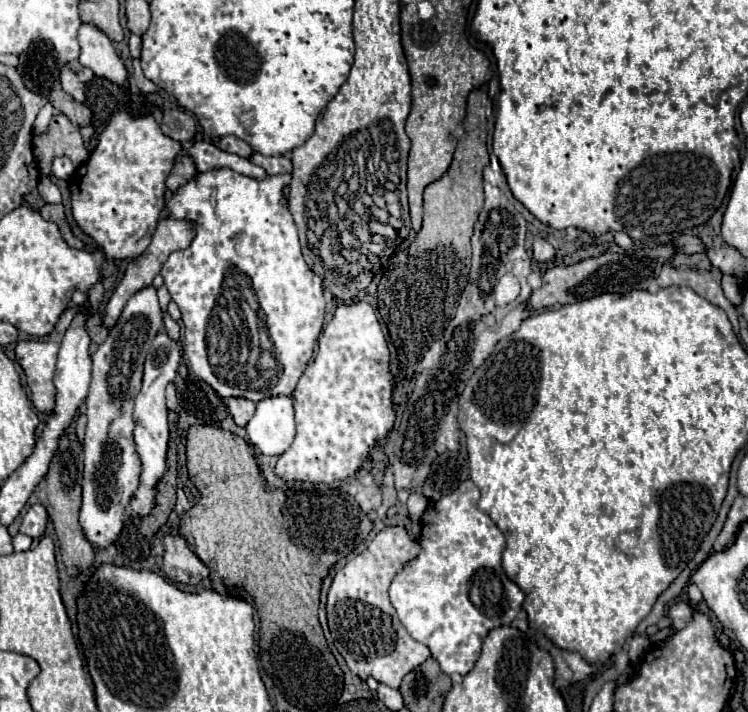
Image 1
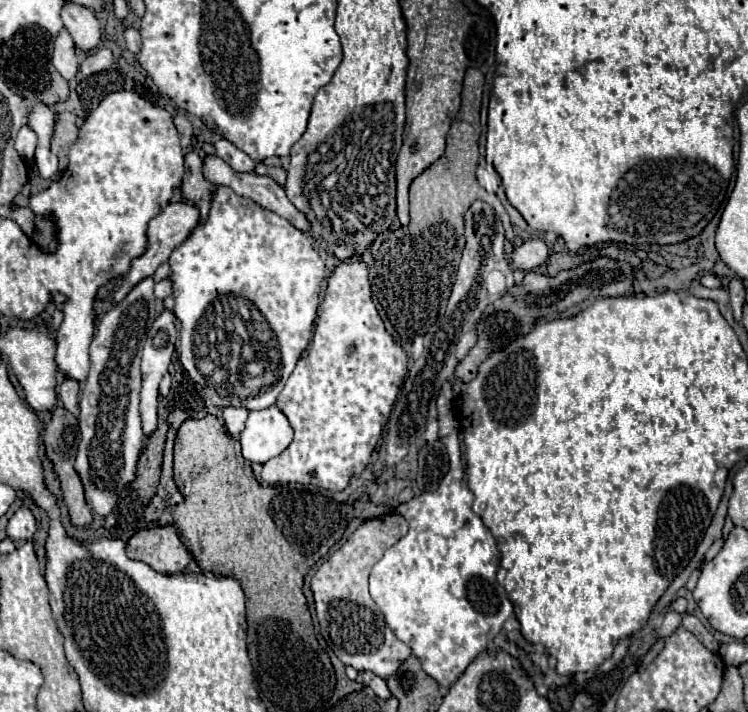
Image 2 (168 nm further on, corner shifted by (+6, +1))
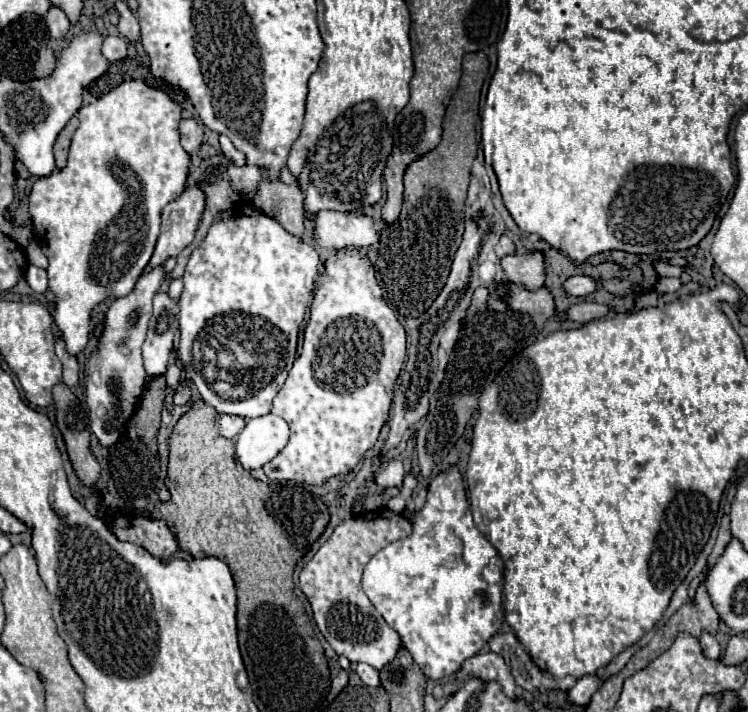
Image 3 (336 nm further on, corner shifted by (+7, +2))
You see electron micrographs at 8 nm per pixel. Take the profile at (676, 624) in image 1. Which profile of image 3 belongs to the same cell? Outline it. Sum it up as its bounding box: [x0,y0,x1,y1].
[700,632,720,658]

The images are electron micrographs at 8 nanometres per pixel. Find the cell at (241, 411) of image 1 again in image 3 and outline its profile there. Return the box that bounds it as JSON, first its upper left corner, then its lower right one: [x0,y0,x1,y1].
[220,414,246,438]

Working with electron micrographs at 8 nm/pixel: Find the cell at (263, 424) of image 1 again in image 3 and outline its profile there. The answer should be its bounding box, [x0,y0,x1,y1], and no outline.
[236,414,288,470]

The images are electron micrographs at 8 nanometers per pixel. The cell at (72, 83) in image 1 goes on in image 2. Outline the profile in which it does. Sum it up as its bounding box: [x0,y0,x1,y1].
[51,29,79,81]

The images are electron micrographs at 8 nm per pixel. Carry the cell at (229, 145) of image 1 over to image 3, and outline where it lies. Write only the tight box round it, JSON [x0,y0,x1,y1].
[228,164,262,200]

